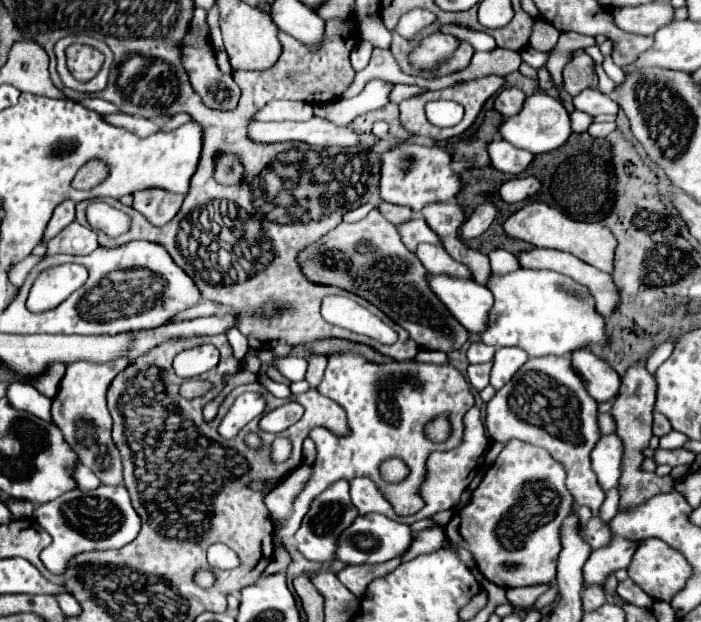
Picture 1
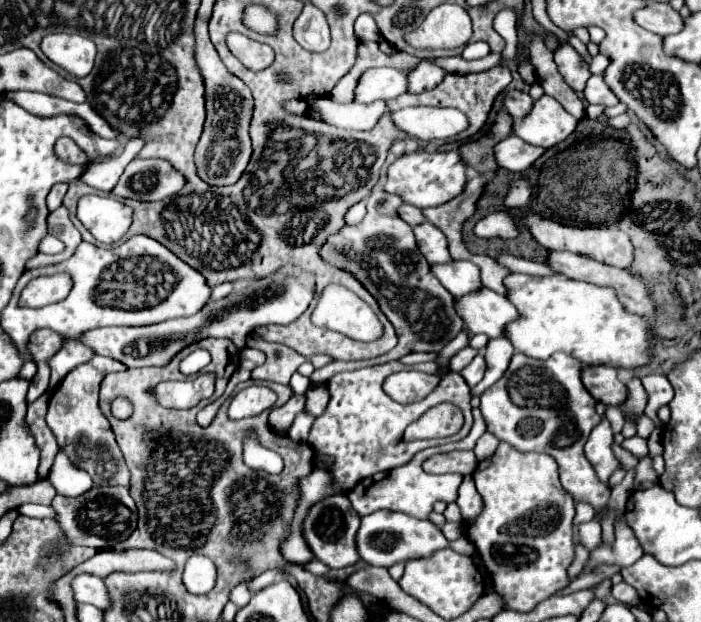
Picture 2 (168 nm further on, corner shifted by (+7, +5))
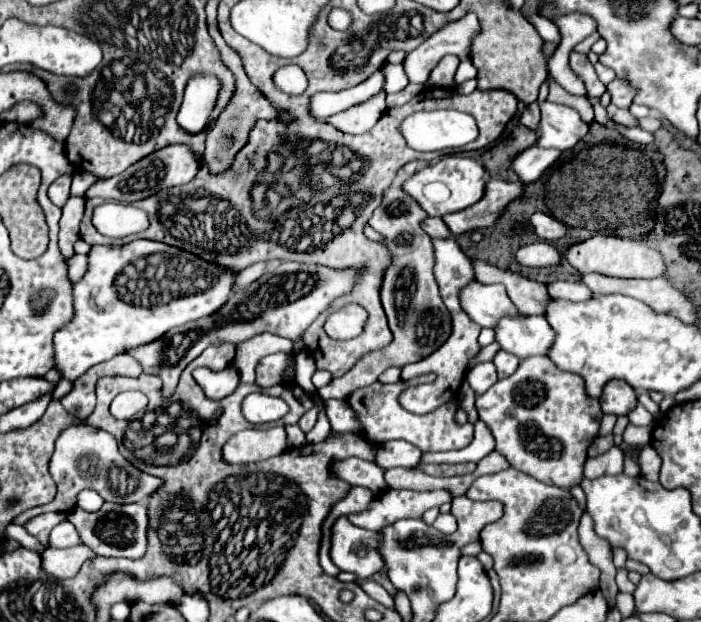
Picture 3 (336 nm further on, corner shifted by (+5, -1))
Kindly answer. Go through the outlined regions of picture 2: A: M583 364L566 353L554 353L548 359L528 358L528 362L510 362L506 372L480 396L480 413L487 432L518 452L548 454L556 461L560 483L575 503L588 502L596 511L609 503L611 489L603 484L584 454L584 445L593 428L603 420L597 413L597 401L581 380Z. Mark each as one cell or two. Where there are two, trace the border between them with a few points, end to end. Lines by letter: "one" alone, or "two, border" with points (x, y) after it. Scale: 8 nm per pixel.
A: one

